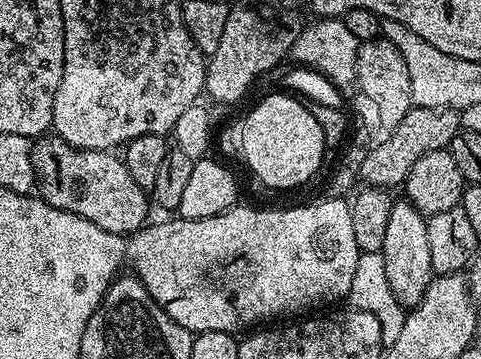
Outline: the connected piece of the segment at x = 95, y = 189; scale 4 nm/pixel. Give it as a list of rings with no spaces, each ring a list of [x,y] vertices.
[[[44,133],[32,142],[31,156],[38,198],[53,205],[53,209],[77,213],[77,217],[93,221],[93,225],[105,229],[105,233],[128,237],[148,222],[148,192],[132,177],[118,154],[76,149],[58,135]]]

